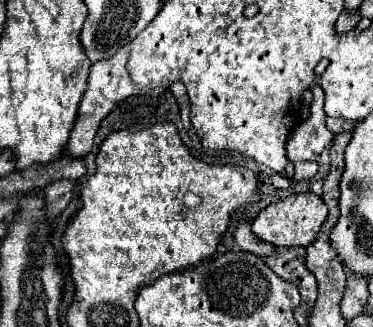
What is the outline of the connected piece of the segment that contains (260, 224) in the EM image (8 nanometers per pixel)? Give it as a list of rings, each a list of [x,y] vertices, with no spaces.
[[[295,193],[263,209],[253,221],[251,229],[261,241],[267,241],[275,247],[297,247],[297,245],[307,247],[311,241],[315,241],[325,217],[327,217],[327,205],[323,203],[321,197],[317,197],[315,193]]]

